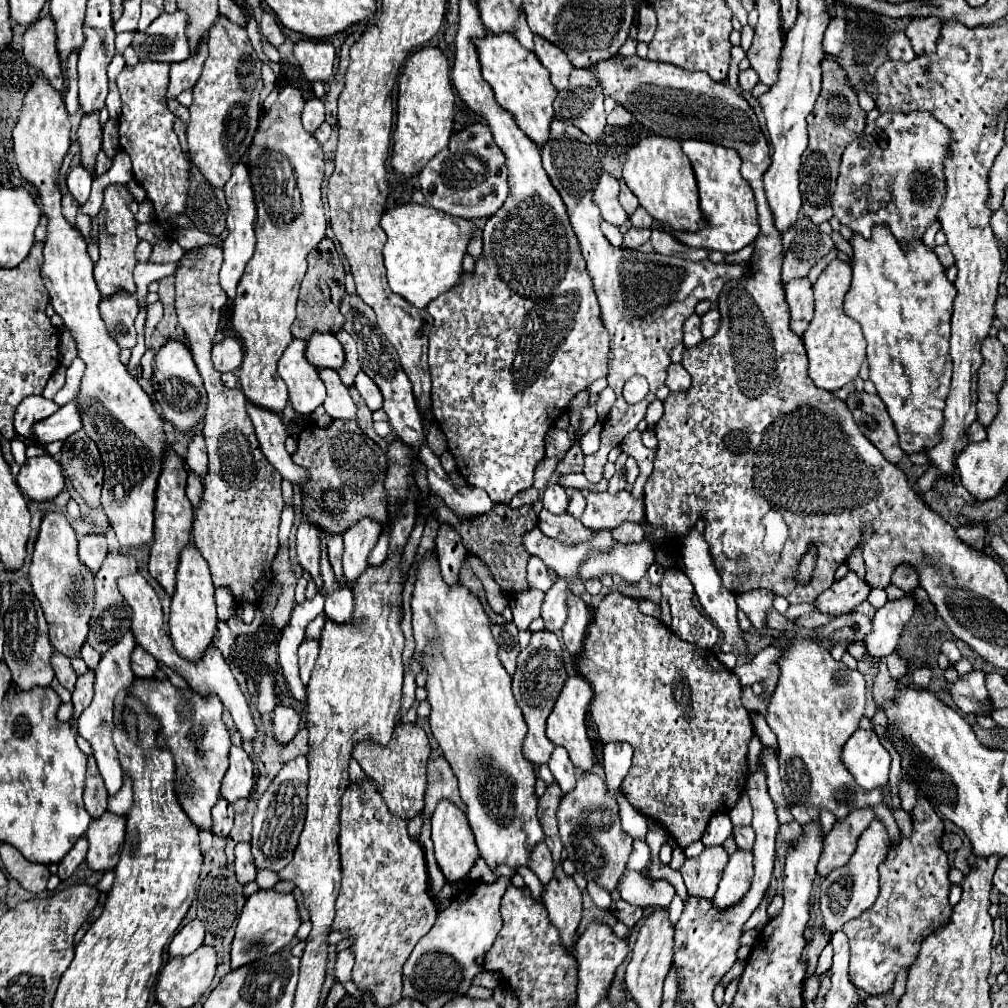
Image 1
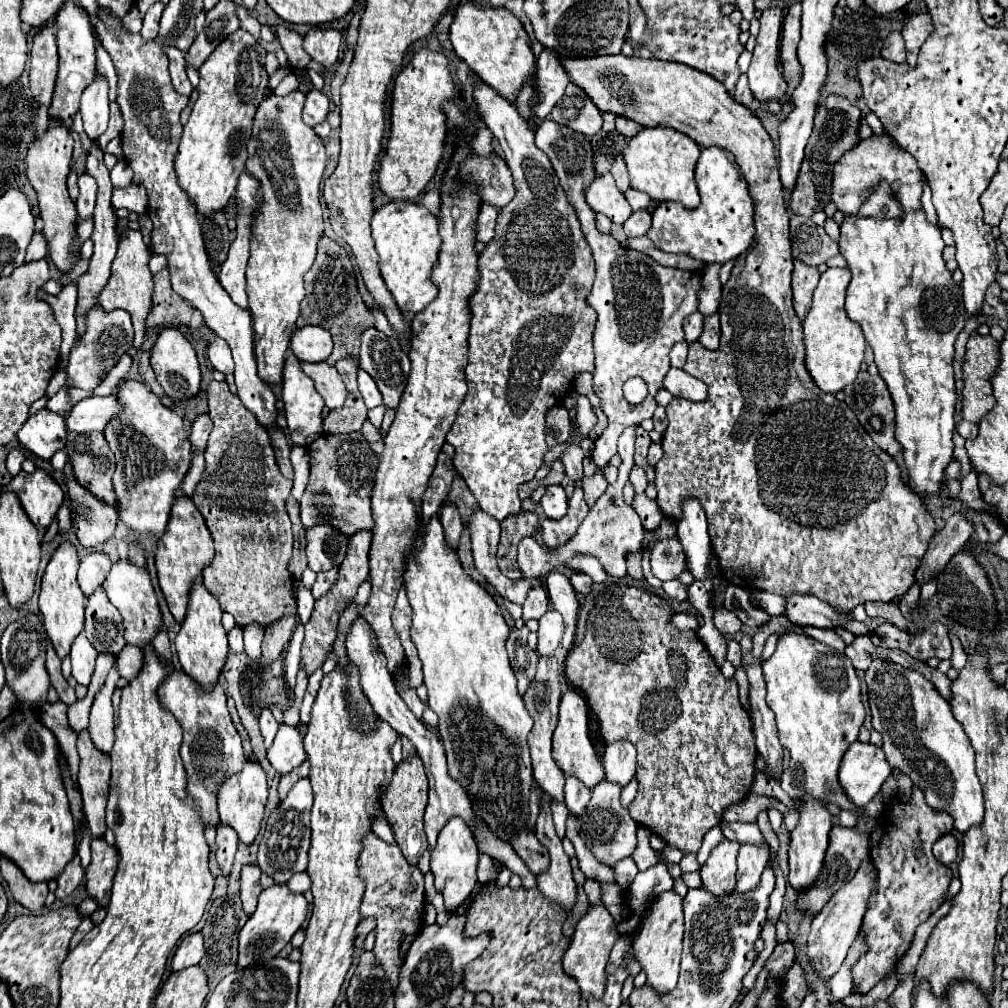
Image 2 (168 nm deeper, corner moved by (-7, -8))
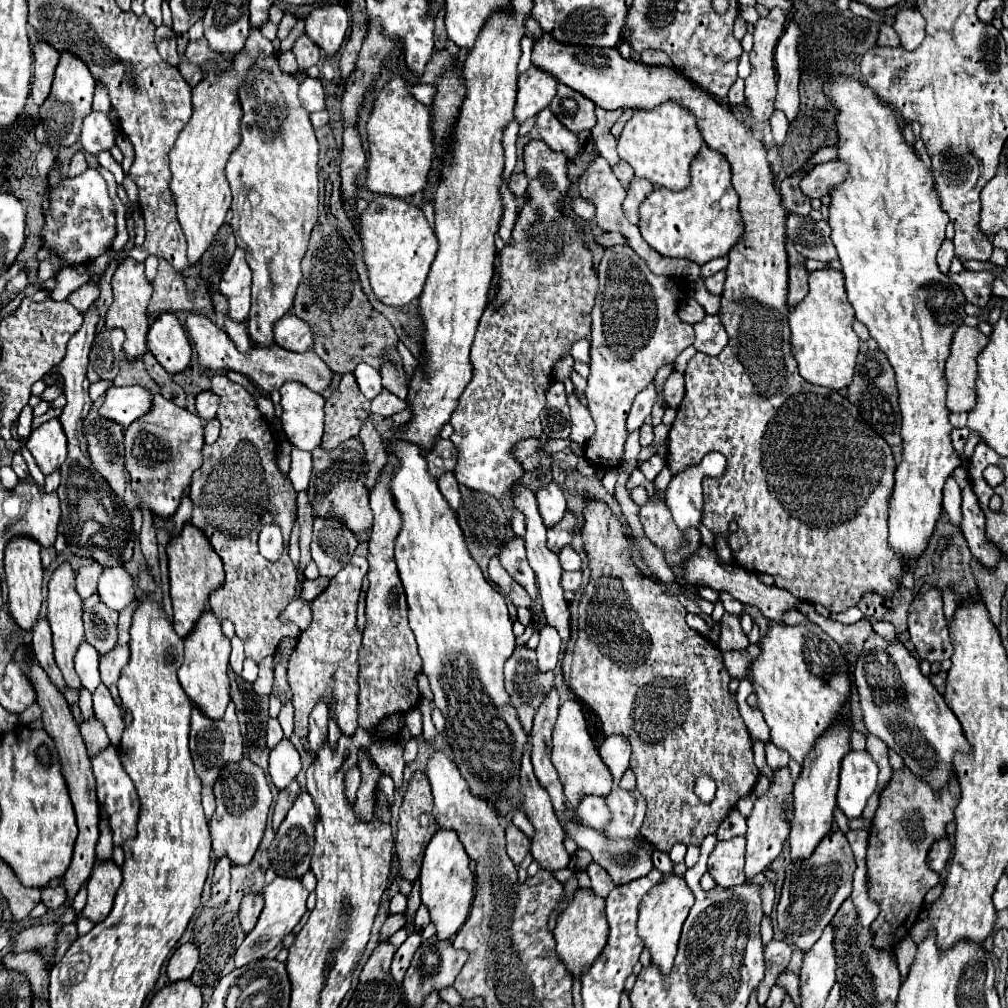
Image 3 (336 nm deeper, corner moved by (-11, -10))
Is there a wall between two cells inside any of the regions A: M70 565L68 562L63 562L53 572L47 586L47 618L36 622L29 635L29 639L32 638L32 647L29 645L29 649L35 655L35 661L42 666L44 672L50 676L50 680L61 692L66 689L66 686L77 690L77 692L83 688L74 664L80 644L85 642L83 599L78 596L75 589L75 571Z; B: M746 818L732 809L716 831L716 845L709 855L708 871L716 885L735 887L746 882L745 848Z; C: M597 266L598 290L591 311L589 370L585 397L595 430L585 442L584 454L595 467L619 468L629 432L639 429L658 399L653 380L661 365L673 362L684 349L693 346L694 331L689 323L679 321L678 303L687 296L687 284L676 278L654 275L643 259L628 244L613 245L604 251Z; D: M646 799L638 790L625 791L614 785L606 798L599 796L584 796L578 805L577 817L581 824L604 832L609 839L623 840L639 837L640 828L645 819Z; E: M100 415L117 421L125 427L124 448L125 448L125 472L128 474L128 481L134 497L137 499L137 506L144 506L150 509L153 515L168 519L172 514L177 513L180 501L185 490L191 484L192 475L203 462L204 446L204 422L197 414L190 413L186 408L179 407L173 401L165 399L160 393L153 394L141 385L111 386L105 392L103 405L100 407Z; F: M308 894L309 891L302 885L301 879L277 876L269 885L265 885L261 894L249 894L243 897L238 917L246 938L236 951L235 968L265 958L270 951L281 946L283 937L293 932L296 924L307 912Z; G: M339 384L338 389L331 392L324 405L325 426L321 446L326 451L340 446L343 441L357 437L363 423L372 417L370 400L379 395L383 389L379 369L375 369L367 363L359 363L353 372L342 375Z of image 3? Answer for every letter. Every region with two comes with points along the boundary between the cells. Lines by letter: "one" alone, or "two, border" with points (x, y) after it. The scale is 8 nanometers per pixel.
A: two, border (47, 618), (52, 638), (53, 658), (67, 685)
B: two, border (744, 836), (736, 835), (727, 839), (717, 840)
C: two, border (652, 379), (634, 397), (631, 403), (626, 419), (626, 428), (629, 431)
D: two, border (605, 798), (605, 804), (610, 811), (610, 819), (603, 828), (603, 831)
E: two, border (153, 394), (151, 407), (125, 428)
F: two, border (261, 894), (263, 906), (257, 921), (246, 934)
G: two, border (353, 372), (352, 374), (359, 390), (369, 400)

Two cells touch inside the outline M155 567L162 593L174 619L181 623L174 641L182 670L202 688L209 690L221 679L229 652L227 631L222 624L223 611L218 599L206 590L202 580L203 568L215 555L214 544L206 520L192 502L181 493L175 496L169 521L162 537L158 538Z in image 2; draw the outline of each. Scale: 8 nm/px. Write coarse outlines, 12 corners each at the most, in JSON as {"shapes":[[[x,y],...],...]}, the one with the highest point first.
{"shapes":[[[175,496],[158,539],[160,589],[178,623],[215,555],[191,497]],[[193,583],[174,645],[207,690],[229,654],[218,599]]]}

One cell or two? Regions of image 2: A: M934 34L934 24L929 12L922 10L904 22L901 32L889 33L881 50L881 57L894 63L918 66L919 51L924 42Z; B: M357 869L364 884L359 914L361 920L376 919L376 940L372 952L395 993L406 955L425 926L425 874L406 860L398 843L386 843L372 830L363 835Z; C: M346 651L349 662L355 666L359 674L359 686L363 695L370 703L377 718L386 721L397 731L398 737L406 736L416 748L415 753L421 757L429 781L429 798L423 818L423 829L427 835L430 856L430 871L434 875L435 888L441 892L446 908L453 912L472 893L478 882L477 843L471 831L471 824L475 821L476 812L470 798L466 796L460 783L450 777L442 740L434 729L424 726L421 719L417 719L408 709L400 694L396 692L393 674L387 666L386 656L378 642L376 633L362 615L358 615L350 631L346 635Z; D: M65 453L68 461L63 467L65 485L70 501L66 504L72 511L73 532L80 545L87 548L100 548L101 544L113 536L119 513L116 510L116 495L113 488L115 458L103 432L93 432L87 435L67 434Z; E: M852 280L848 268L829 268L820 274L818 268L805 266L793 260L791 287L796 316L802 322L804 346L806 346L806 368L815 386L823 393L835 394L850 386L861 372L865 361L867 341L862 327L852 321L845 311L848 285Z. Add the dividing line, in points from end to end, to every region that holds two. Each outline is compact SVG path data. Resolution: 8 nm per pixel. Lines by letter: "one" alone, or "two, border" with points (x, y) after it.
A: two, border (901, 32), (905, 47), (907, 61)
B: one
C: two, border (470, 826), (459, 816), (453, 815), (439, 831), (434, 848), (431, 850)
D: two, border (68, 461), (73, 477), (82, 486), (101, 502), (114, 506)
E: two, border (821, 274), (812, 293), (810, 308), (802, 322)

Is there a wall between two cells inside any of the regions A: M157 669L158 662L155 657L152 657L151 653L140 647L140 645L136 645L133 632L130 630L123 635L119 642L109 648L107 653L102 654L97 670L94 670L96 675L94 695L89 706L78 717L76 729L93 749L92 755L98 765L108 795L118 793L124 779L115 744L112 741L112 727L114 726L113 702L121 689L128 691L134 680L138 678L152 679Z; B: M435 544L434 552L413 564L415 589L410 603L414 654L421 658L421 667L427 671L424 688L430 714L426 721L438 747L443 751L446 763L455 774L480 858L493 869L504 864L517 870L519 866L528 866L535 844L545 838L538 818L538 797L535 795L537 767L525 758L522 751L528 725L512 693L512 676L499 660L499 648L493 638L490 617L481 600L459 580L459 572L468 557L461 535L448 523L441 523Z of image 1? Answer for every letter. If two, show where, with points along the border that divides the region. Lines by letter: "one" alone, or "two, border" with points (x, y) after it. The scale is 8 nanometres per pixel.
A: two, border (135, 643), (131, 651), (129, 663), (133, 674), (137, 678)
B: two, border (435, 551), (442, 578), (449, 583), (458, 581)

